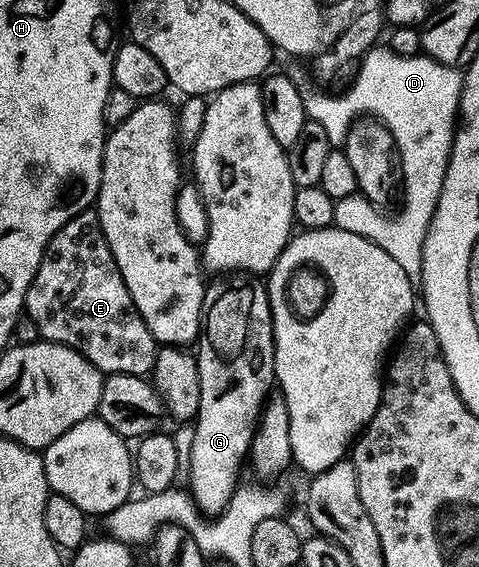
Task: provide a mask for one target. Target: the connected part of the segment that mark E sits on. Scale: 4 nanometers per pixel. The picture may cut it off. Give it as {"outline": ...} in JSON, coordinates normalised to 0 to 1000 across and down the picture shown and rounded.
{"outline":[[[184,369],[161,376],[161,383],[152,383],[144,390],[136,390],[136,397],[127,397],[127,404],[119,404],[119,411],[102,425],[102,432],[94,439],[94,446],[86,453],[86,467],[77,474],[77,481],[69,489],[69,496],[56,511],[56,522],[48,533],[54,561],[65,561],[65,570],[84,584],[88,596],[102,605],[125,605],[138,612],[150,612],[161,623],[169,623],[194,642],[205,654],[215,656],[217,663],[242,661],[244,658],[269,658],[271,661],[313,663],[324,653],[324,621],[328,607],[319,587],[311,587],[311,573],[303,573],[303,566],[294,559],[294,552],[286,552],[286,538],[278,538],[278,524],[269,524],[269,510],[261,510],[261,496],[253,489],[253,481],[244,474],[244,467],[236,460],[236,446],[228,439],[228,432],[219,425],[219,418],[207,402],[207,377],[194,369]]]}

